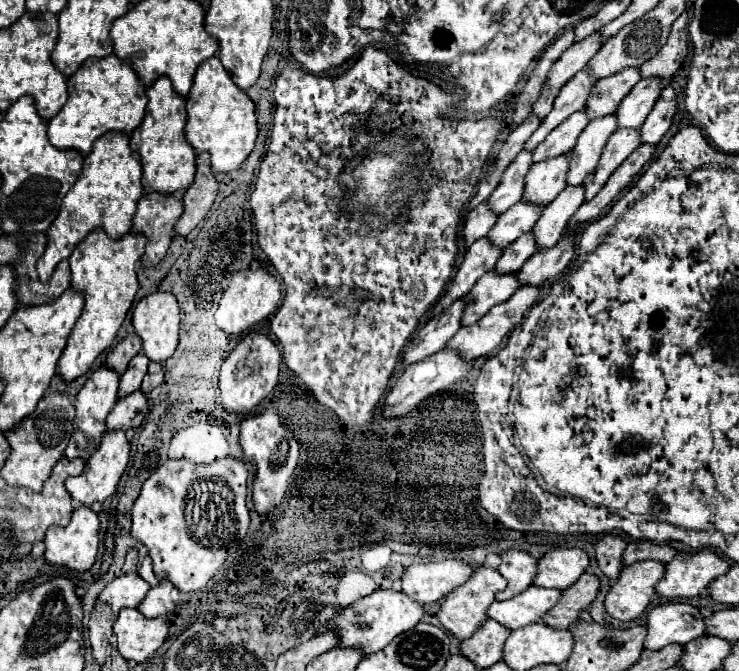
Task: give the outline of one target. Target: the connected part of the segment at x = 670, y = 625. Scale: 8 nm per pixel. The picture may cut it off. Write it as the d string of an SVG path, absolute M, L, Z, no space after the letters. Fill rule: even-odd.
M664 602L648 612L646 618L648 636L644 640L646 650L660 650L668 644L688 644L698 636L704 636L704 620L698 608L684 602Z

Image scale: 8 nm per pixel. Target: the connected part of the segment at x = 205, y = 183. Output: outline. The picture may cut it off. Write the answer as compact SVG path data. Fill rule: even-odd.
M196 156L196 180L184 194L184 214L178 220L174 232L188 236L208 214L218 192L218 182L208 168L208 156Z

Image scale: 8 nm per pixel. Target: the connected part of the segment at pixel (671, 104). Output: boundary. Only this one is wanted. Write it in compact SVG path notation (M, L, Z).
M668 86L660 92L652 112L648 114L648 118L640 126L642 144L658 144L660 138L664 136L664 132L672 124L674 112L676 112L676 92L672 86Z

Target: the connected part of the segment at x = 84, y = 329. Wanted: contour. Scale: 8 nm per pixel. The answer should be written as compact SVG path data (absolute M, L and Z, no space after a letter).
M102 230L90 232L68 258L72 272L72 290L84 294L82 314L68 338L68 344L58 360L58 374L64 382L72 382L86 374L92 362L114 342L138 290L136 264L144 254L146 240L136 234L126 234L120 240L110 240Z

